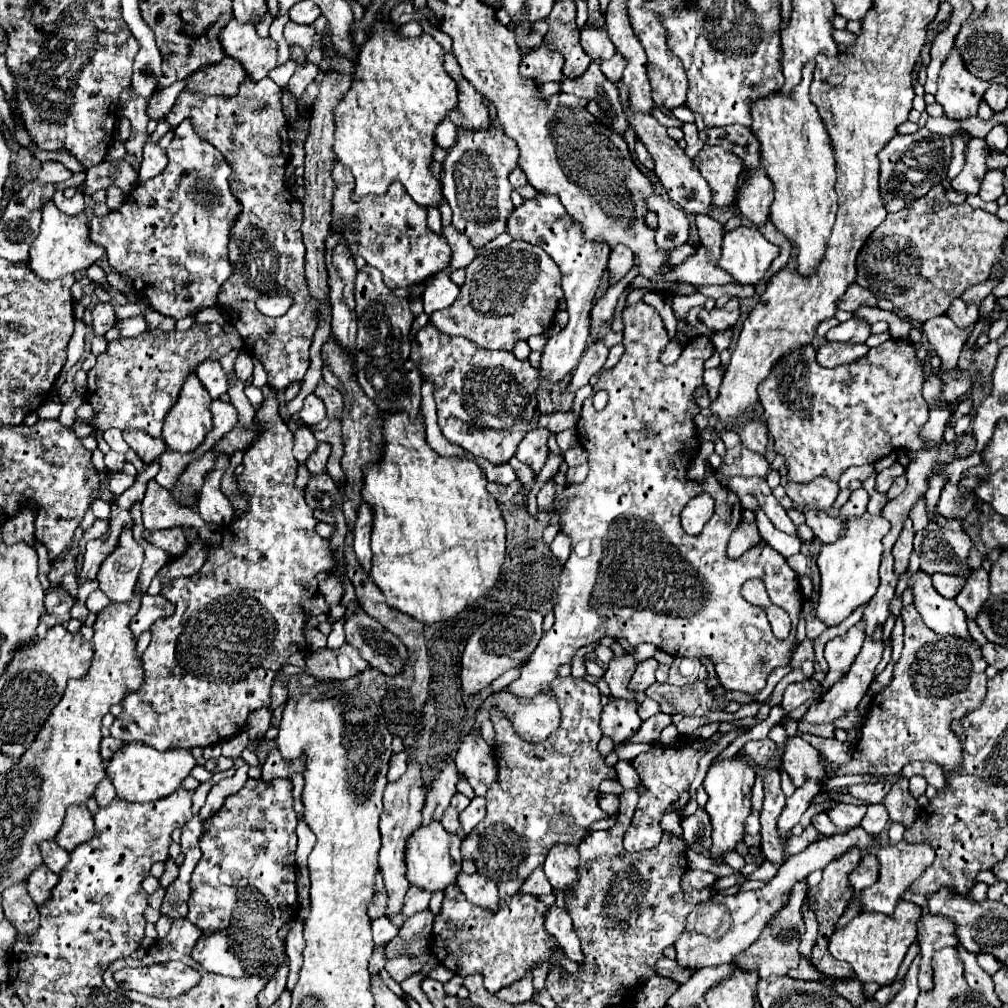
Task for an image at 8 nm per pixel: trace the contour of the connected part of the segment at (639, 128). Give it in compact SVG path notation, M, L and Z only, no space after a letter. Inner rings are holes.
M622 80L616 82L616 88L618 88L618 98L620 98L620 102L622 102L622 110L624 110L626 118L628 118L628 122L630 122L630 128L634 130L636 140L640 140L640 142L646 146L646 150L650 152L650 156L654 158L654 164L656 164L654 172L656 172L660 184L664 186L664 190L668 192L670 200L676 202L684 212L708 214L708 210L712 208L712 204L710 204L712 192L710 192L710 186L706 184L706 180L700 176L700 172L698 172L698 168L694 166L694 162L692 162L692 160L684 154L684 150L666 134L666 128L664 128L654 116L650 116L650 114L640 114L640 112L634 112L634 110L630 108L628 86L626 86Z

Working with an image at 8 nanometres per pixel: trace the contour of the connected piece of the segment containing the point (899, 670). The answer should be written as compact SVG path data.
M914 606L902 608L902 622L906 630L904 650L894 664L892 684L874 696L852 758L834 770L836 776L892 776L900 774L914 760L934 762L942 770L962 764L962 744L950 732L950 722L982 704L982 696L986 694L986 660L976 640L938 636L926 628Z

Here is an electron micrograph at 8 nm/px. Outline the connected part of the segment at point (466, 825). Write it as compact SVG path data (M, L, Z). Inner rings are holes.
M474 796L472 798L472 802L470 802L470 806L460 814L460 828L468 834L482 818L484 818L484 814L486 814L486 800L484 798L480 798L480 796Z

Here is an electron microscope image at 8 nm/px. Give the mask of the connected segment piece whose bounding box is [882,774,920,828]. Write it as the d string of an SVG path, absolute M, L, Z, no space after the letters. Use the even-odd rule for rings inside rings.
M898 776L898 780L892 784L890 792L886 794L886 798L882 800L882 804L886 806L890 820L892 822L902 822L906 828L910 828L918 816L918 802L910 796L908 792L908 778L906 776Z

